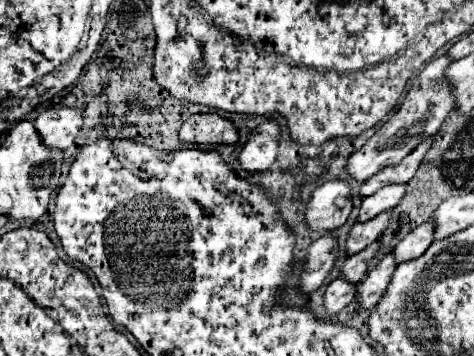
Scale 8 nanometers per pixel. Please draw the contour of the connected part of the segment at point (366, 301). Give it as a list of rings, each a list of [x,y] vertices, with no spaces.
[[[386,254],[368,274],[362,282],[356,284],[356,302],[364,310],[372,310],[374,304],[380,300],[380,296],[388,288],[388,280],[396,268],[396,262],[392,260],[392,254]]]

